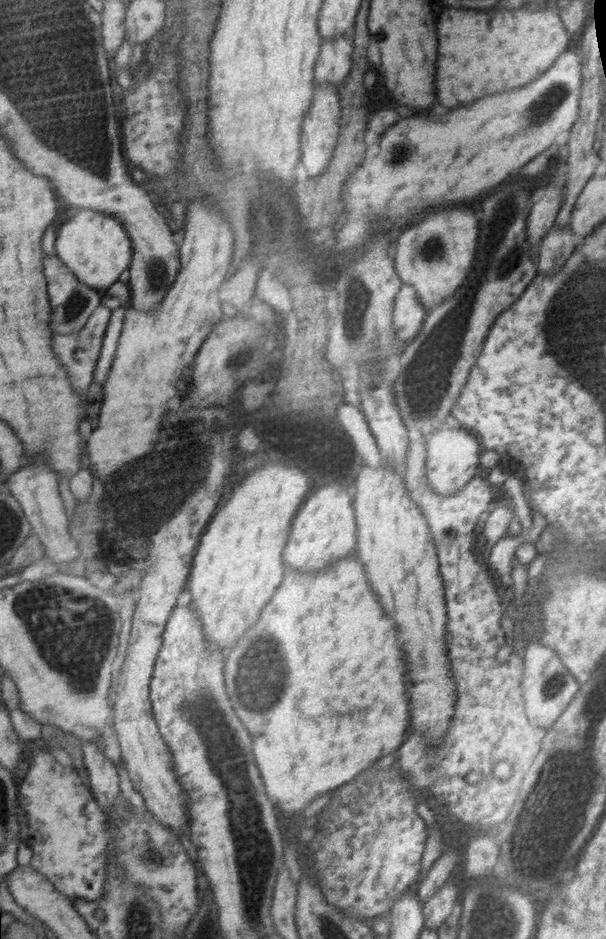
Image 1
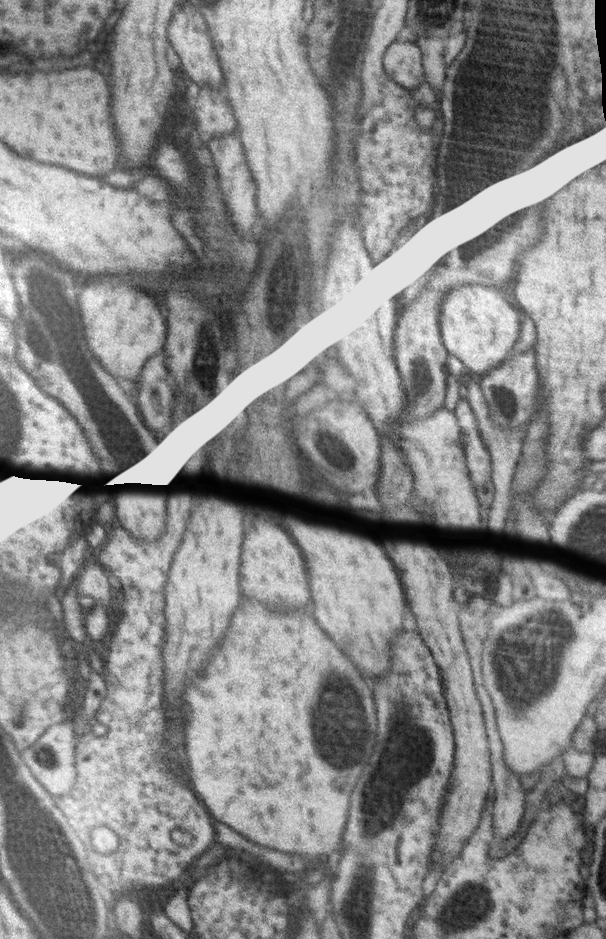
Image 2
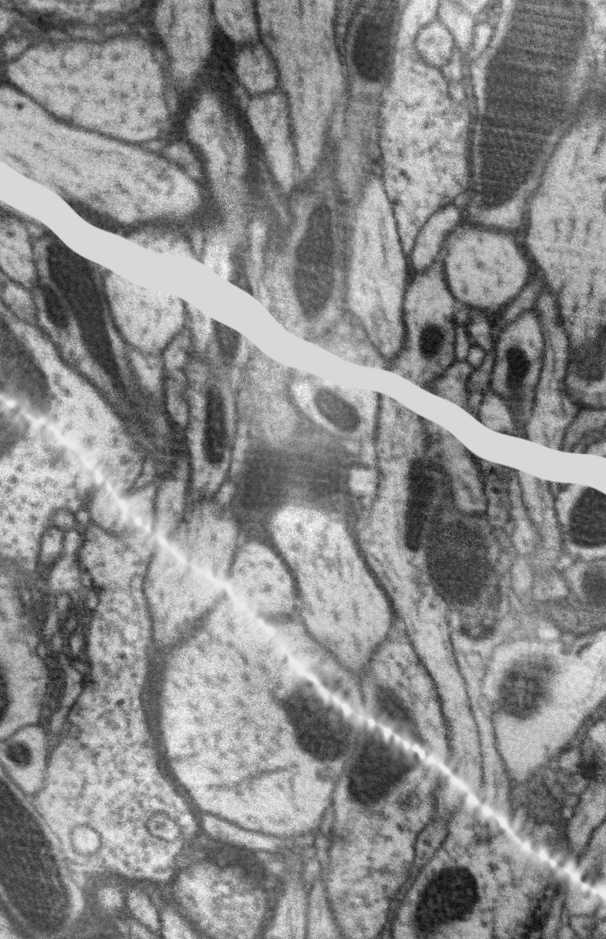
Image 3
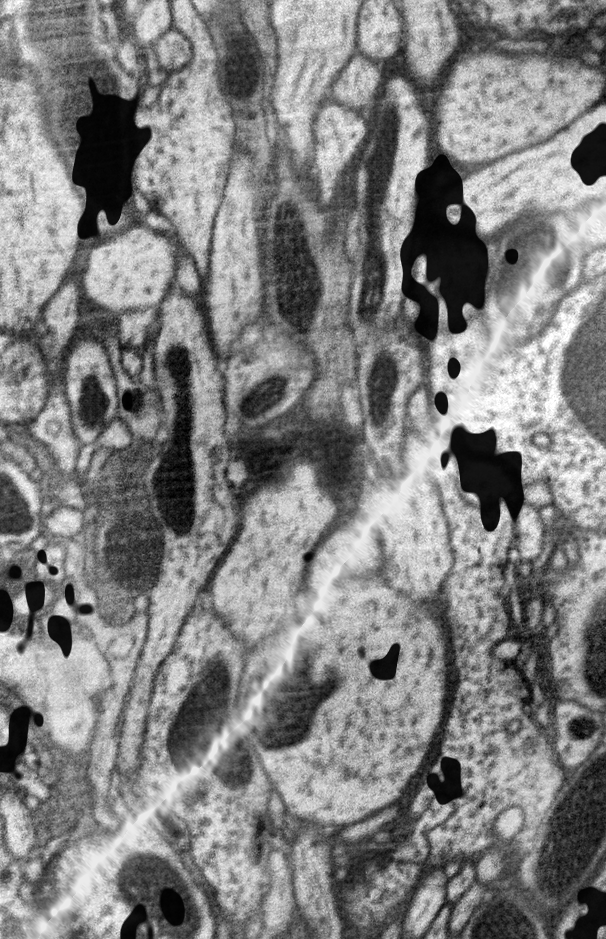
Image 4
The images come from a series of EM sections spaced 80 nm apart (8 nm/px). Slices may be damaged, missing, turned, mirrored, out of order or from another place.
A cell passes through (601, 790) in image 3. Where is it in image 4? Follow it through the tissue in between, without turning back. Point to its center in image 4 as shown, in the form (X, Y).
(19, 835)

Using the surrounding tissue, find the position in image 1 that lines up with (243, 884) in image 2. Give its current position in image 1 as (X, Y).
(366, 818)

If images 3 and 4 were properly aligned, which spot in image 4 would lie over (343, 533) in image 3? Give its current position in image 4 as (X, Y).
(254, 521)

